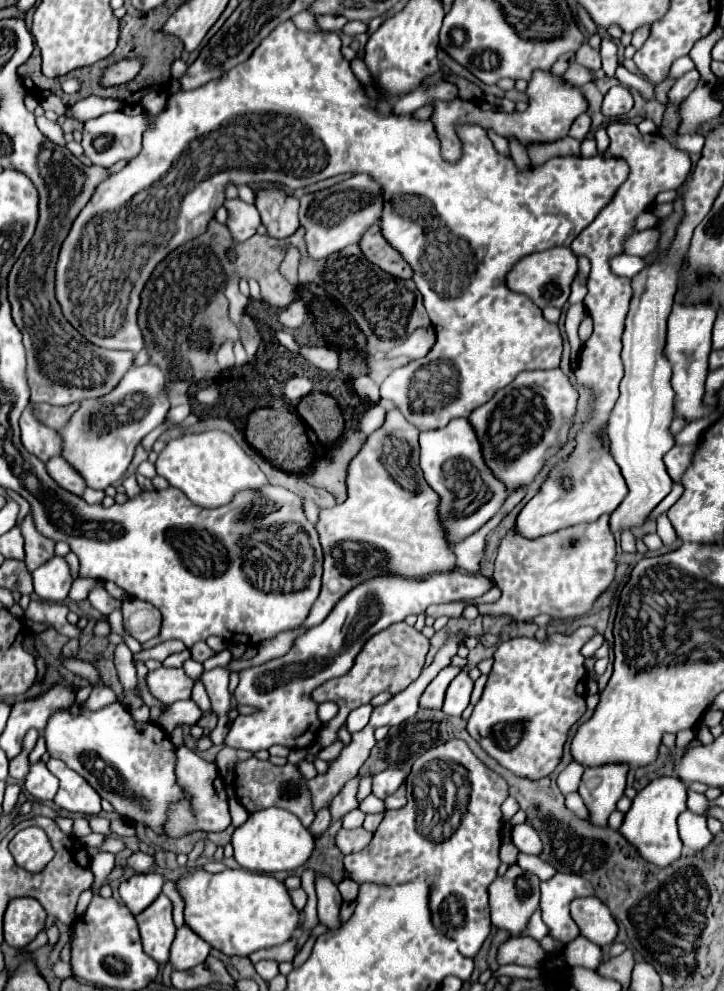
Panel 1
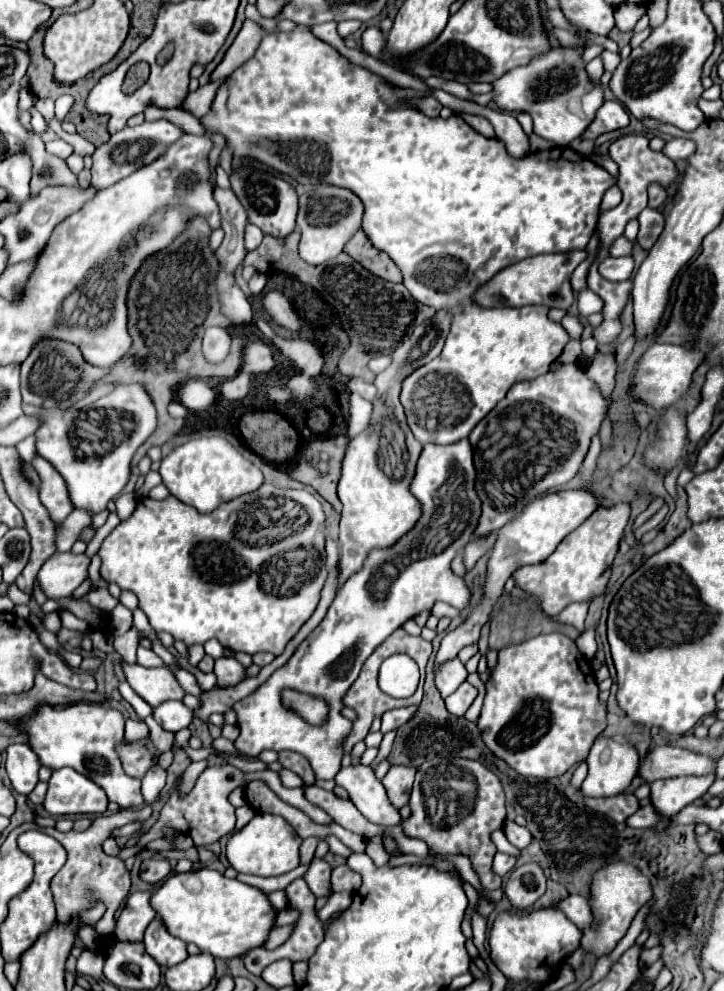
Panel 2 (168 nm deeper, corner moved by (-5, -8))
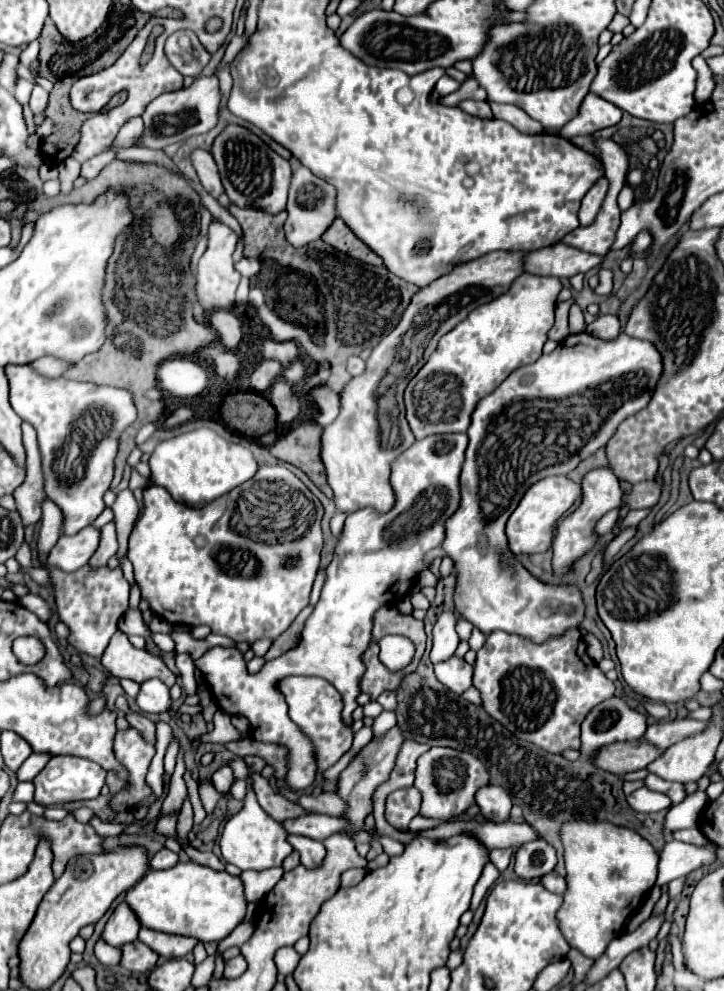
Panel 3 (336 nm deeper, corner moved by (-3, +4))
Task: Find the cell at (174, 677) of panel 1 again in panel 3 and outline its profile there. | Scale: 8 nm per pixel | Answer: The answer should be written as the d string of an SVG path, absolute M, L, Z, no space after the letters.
M116 632L110 638L110 644L102 654L102 666L114 678L130 678L134 682L160 678L166 686L174 686L176 682L174 672L170 672L158 656L134 648L128 642L128 636L122 632Z

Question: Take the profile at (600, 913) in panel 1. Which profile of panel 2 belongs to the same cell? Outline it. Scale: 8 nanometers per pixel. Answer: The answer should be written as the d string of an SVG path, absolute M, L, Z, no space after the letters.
M568 896L560 902L560 910L584 932L588 926L594 924L594 912L590 908L590 902L584 896Z

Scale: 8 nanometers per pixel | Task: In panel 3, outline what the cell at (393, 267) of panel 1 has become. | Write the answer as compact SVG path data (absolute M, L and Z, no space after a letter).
M336 218L334 224L330 224L330 228L322 234L322 240L326 244L330 244L332 248L336 248L338 252L348 254L350 258L356 258L356 260L372 264L372 266L382 266L380 256L376 256L362 240L358 240L354 236L354 232L340 218Z

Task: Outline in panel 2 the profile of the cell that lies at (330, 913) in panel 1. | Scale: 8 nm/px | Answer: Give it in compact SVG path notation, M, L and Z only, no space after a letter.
M314 858L310 862L310 868L308 868L304 880L308 882L314 896L330 896L332 894L332 890L330 890L330 872L332 872L332 868L324 860Z

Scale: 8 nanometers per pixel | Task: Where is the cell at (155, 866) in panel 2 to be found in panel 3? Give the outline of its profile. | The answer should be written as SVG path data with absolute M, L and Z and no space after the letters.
M162 848L162 850L158 850L154 856L152 856L152 862L150 862L150 866L152 868L172 868L172 866L176 866L178 864L178 854L174 854L172 850L168 850L168 848Z

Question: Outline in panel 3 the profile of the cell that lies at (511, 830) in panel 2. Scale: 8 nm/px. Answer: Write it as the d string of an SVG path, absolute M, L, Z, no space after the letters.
M486 784L486 788L478 788L478 792L474 794L474 800L480 812L494 822L506 822L506 818L510 816L512 800L502 788L494 784Z

